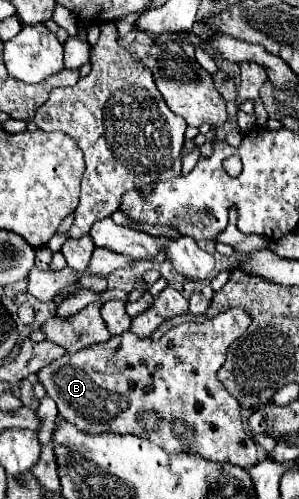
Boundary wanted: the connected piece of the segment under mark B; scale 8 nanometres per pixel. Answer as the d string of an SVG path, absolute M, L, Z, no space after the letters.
M230 307L212 319L176 325L166 331L160 341L152 341L150 337L140 339L132 331L124 331L106 343L94 343L92 347L84 347L84 351L76 351L52 361L38 371L38 379L48 397L56 401L60 417L74 423L86 433L98 435L116 431L120 435L140 435L160 445L168 453L196 451L206 459L230 461L248 469L256 463L258 457L256 443L246 435L242 427L240 403L228 395L228 391L224 391L224 385L216 379L216 373L224 365L232 341L244 335L250 323L252 317L244 307Z

